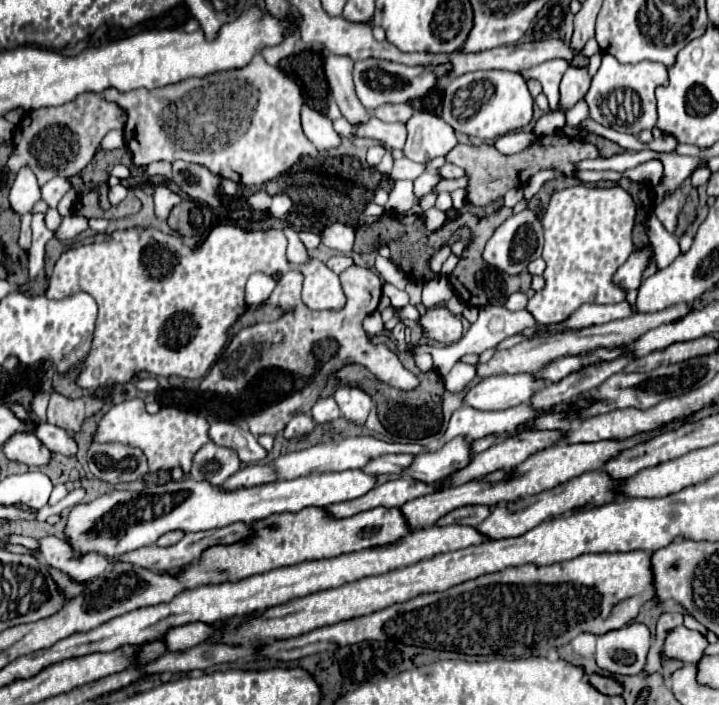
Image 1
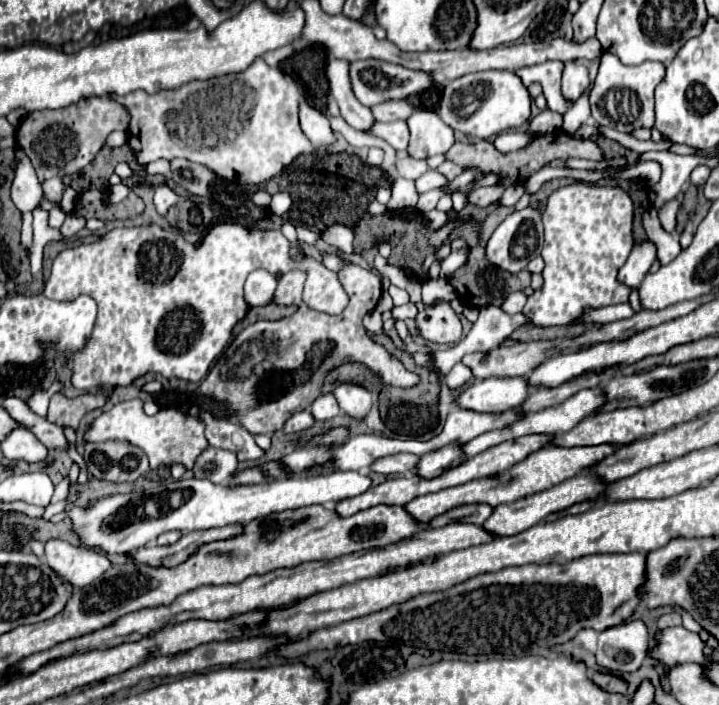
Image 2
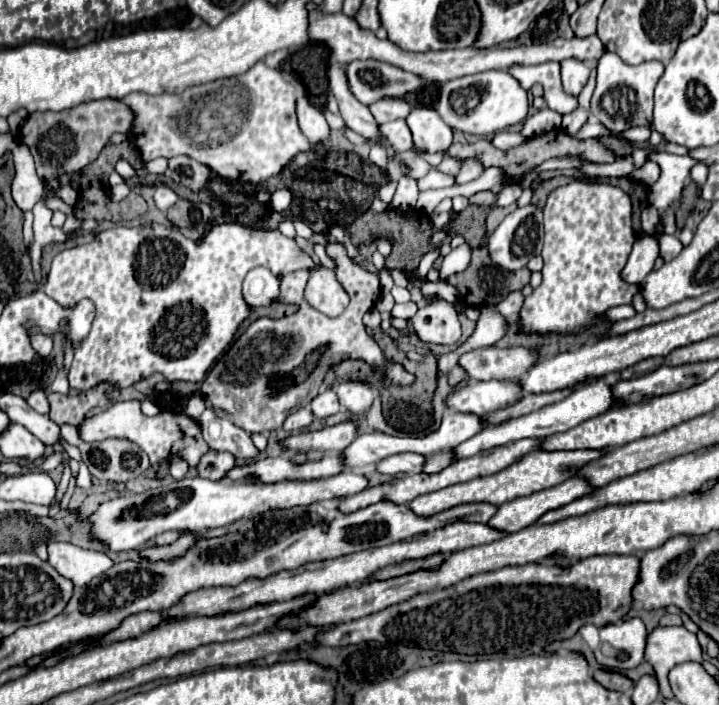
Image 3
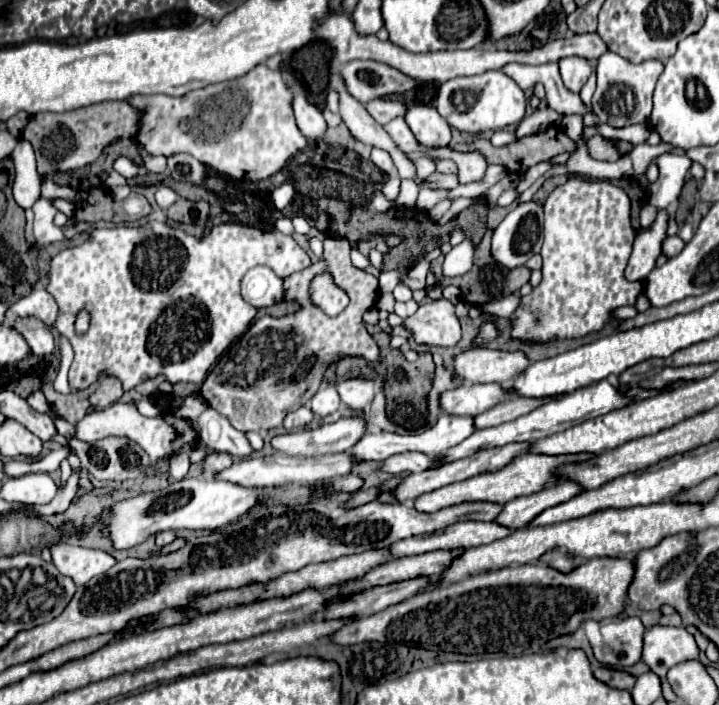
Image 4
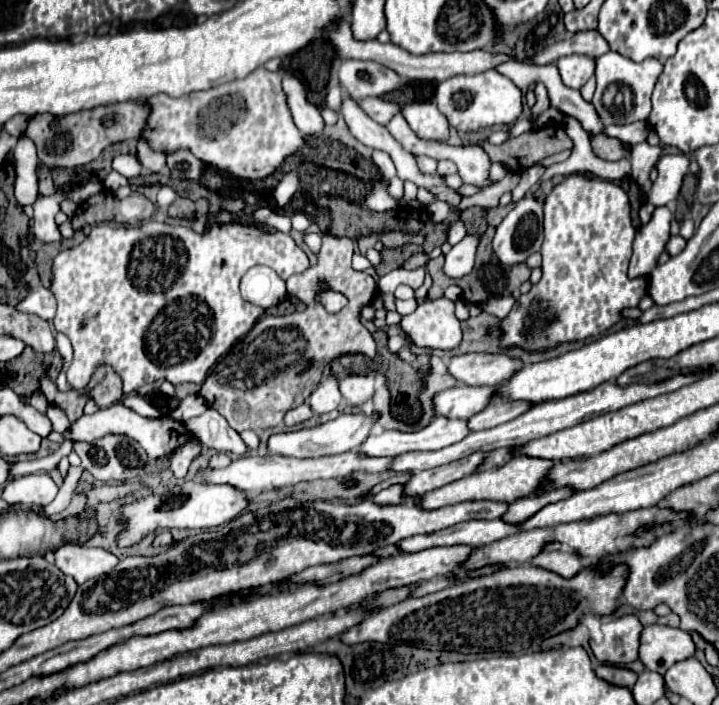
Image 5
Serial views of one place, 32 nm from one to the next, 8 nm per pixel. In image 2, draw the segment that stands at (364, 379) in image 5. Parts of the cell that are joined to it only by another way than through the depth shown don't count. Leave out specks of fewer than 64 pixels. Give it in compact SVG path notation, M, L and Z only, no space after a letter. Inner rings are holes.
M340 384L334 390L340 408L352 418L366 418L372 406L372 392L360 384Z

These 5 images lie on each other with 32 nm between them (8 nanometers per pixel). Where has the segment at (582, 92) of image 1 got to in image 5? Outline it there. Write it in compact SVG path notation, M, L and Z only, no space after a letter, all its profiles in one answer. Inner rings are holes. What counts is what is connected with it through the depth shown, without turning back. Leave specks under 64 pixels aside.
M570 54L570 56L562 56L558 62L558 72L562 76L562 82L568 88L582 88L586 84L586 80L594 74L594 58L592 56L584 56L584 54Z

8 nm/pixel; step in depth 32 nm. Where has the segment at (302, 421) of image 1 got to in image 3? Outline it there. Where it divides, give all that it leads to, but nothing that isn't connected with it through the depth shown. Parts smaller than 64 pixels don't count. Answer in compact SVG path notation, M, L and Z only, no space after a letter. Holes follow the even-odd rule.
M308 406L292 412L286 422L284 422L284 430L286 432L292 432L292 430L298 430L298 428L306 428L312 424L312 410Z

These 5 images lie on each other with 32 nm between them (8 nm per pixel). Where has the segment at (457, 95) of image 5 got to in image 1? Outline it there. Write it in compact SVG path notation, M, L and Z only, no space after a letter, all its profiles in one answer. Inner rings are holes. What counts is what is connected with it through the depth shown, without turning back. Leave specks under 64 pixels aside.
M508 70L470 72L448 82L442 98L440 118L448 122L456 132L462 132L470 138L494 140L510 130L518 130L530 124L532 104L534 98L530 96L524 78L518 72L508 72ZM488 86L492 88L492 92L488 92Z

